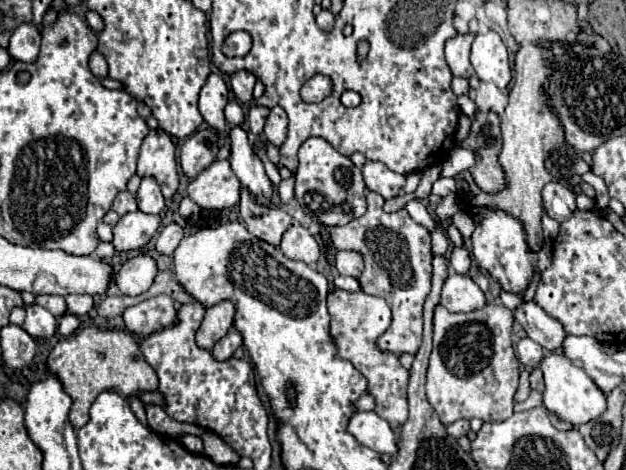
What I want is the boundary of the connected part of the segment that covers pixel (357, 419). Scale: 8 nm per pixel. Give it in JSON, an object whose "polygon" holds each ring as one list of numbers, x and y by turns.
{"polygon":[[356,412,350,418,348,432,364,446,380,452,380,454,396,454,398,452,398,440,390,424,380,418,376,412]]}

